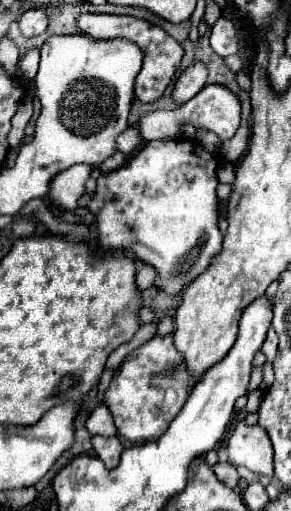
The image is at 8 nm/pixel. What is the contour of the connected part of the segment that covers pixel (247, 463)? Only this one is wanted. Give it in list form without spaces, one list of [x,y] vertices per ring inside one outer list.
[[[240,422],[228,440],[228,460],[236,466],[244,466],[260,476],[272,478],[272,442],[262,426],[246,426]]]

